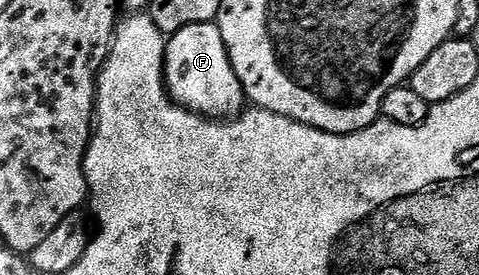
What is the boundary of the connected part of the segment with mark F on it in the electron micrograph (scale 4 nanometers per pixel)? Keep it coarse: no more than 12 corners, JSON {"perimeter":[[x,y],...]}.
{"perimeter":[[217,22],[169,36],[170,98],[213,119],[246,98]]}

